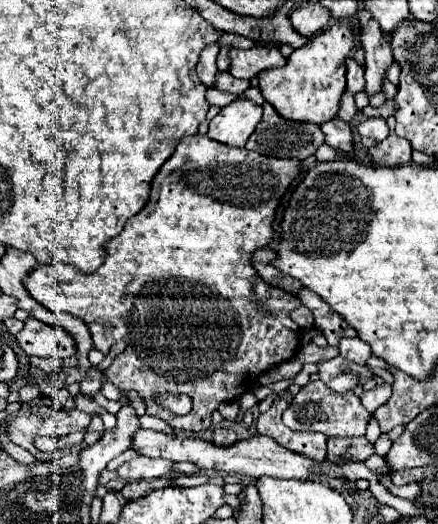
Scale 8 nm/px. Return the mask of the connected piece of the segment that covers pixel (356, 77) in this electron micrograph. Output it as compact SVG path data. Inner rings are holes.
M347 58L347 92L359 94L365 90L365 78L363 78L363 66L357 64L353 58Z

